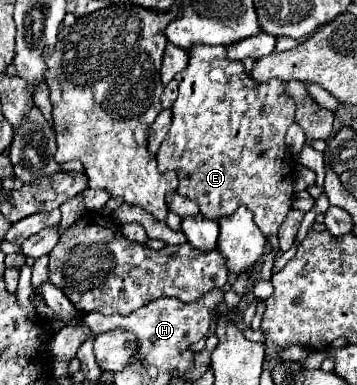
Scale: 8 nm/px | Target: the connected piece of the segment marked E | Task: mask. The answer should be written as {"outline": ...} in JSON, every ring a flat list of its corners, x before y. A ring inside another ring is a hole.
{"outline":[[193,45,189,49,189,65,177,77,179,95,173,103,173,123,167,139,157,151,159,171,175,169,179,177,177,193,195,201,201,215,213,221,229,217,239,205,247,205,261,233,275,235,285,221,293,201,293,169,291,155,285,149,287,127,295,121,295,101,285,93,287,83,271,79,267,83,253,81,247,77,241,61,227,57,227,47]]}

